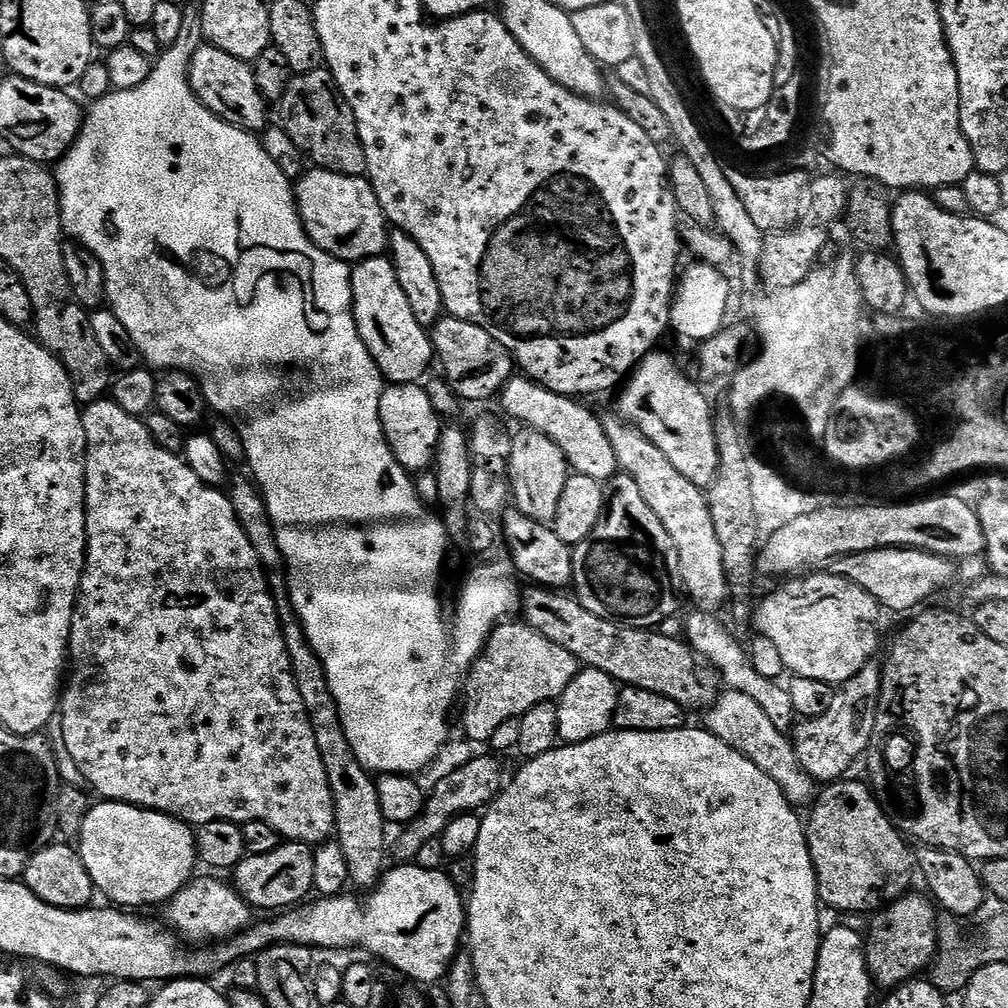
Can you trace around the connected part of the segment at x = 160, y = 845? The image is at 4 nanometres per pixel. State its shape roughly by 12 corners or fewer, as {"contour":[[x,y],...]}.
{"contour":[[119,800],[89,807],[78,851],[124,910],[193,879],[193,829]]}

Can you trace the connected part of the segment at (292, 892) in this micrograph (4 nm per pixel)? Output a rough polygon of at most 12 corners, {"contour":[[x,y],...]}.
{"contour":[[307,844],[245,855],[234,887],[256,910],[287,910],[313,889]]}

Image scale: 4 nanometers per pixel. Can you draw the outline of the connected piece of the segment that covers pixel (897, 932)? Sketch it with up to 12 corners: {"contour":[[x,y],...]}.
{"contour":[[905,894],[866,929],[871,979],[908,983],[938,951],[934,904]]}

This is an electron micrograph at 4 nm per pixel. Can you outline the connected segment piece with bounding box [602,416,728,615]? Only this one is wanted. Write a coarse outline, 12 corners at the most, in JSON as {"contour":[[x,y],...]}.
{"contour":[[619,417],[619,471],[666,530],[673,588],[710,615],[726,604],[703,489]]}

